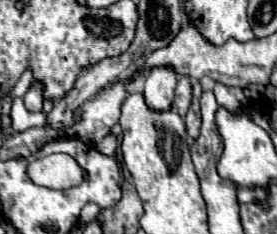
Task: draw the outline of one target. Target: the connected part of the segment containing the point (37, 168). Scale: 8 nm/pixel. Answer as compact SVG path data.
M53 153L33 161L27 173L35 185L49 189L69 189L85 179L85 171L79 167L79 163L65 153Z

